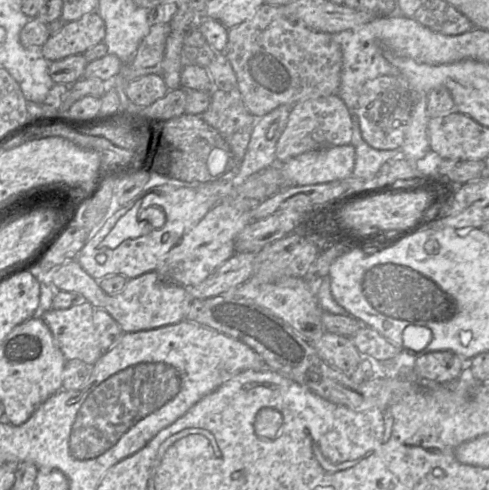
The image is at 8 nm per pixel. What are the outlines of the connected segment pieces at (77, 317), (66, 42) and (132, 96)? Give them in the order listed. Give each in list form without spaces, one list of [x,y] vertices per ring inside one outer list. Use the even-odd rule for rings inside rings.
[[[87,301],[42,314],[67,361],[78,359],[92,366],[103,354],[93,321],[95,308]]]
[[[94,11],[76,21],[66,23],[57,34],[49,37],[42,46],[42,53],[48,62],[84,54],[88,49],[103,42],[105,33],[105,23]]]
[[[148,74],[126,84],[126,95],[136,107],[146,107],[163,98],[168,87],[162,75]]]

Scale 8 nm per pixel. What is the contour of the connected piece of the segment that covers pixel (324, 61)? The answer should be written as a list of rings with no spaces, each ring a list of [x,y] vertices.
[[[264,3],[252,17],[228,29],[224,54],[237,77],[237,86],[245,107],[256,119],[280,105],[293,106],[300,101],[337,94],[340,87],[343,56],[332,34],[291,22],[283,15],[283,6]]]

